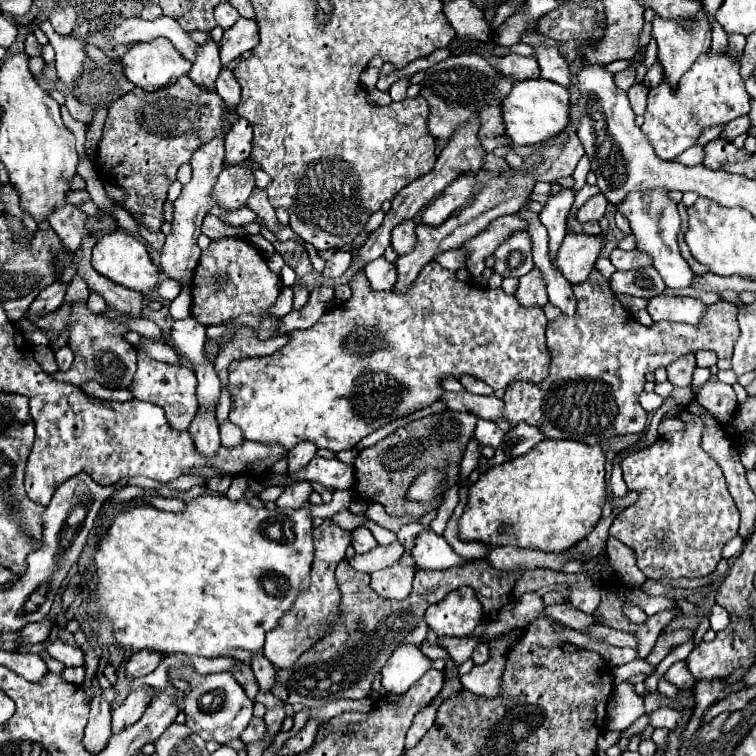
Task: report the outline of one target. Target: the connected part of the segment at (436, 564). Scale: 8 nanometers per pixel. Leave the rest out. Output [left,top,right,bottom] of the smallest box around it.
[412,530,466,570]

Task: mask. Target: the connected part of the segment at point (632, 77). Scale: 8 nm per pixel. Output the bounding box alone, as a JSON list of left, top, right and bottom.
[614,66,636,90]

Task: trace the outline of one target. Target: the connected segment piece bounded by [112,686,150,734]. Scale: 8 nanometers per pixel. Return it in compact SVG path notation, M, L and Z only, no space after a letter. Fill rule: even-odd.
M142 686L138 690L130 692L128 698L116 710L112 710L112 732L114 734L142 718L144 710L148 706L148 692L150 692L150 688Z

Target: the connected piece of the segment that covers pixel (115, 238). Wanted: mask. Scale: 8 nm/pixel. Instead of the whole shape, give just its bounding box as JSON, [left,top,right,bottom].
[92,232,158,292]

